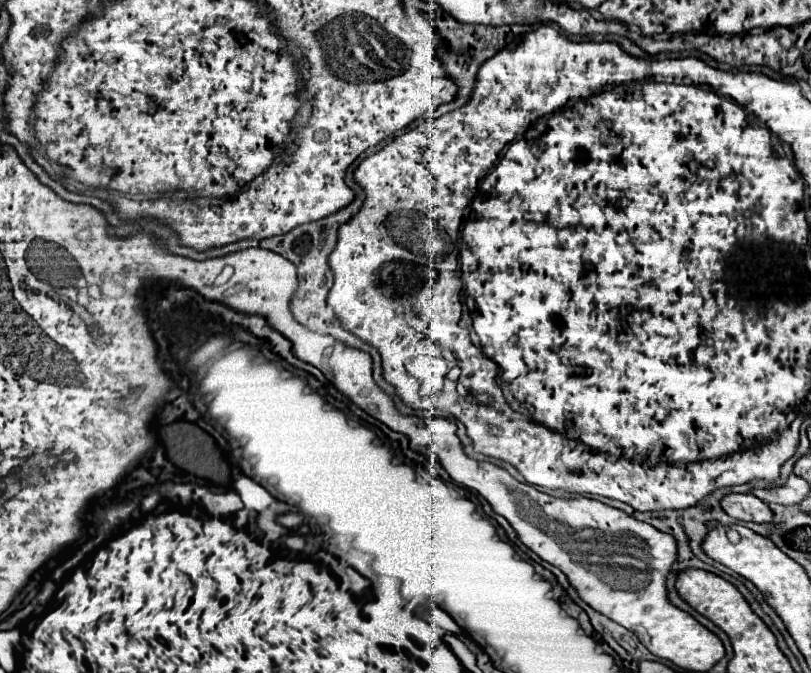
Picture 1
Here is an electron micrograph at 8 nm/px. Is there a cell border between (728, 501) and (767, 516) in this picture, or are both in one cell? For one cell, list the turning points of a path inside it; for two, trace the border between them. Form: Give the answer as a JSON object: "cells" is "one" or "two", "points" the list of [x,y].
{"cells":"one","points":[[737,499]]}

